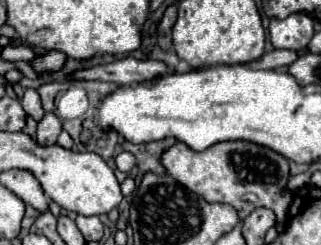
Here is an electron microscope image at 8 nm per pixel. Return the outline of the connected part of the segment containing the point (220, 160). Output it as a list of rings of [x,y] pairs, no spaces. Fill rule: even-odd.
[[[226,141],[212,145],[202,153],[196,153],[190,151],[184,143],[176,143],[162,155],[162,165],[166,167],[168,175],[188,187],[192,193],[204,197],[208,203],[218,201],[232,205],[238,211],[240,219],[246,219],[256,207],[272,209],[280,223],[286,223],[288,219],[288,207],[292,203],[292,193],[288,189],[290,167],[288,159],[272,149],[248,141]],[[246,193],[254,193],[260,205],[244,201],[242,197]]]

